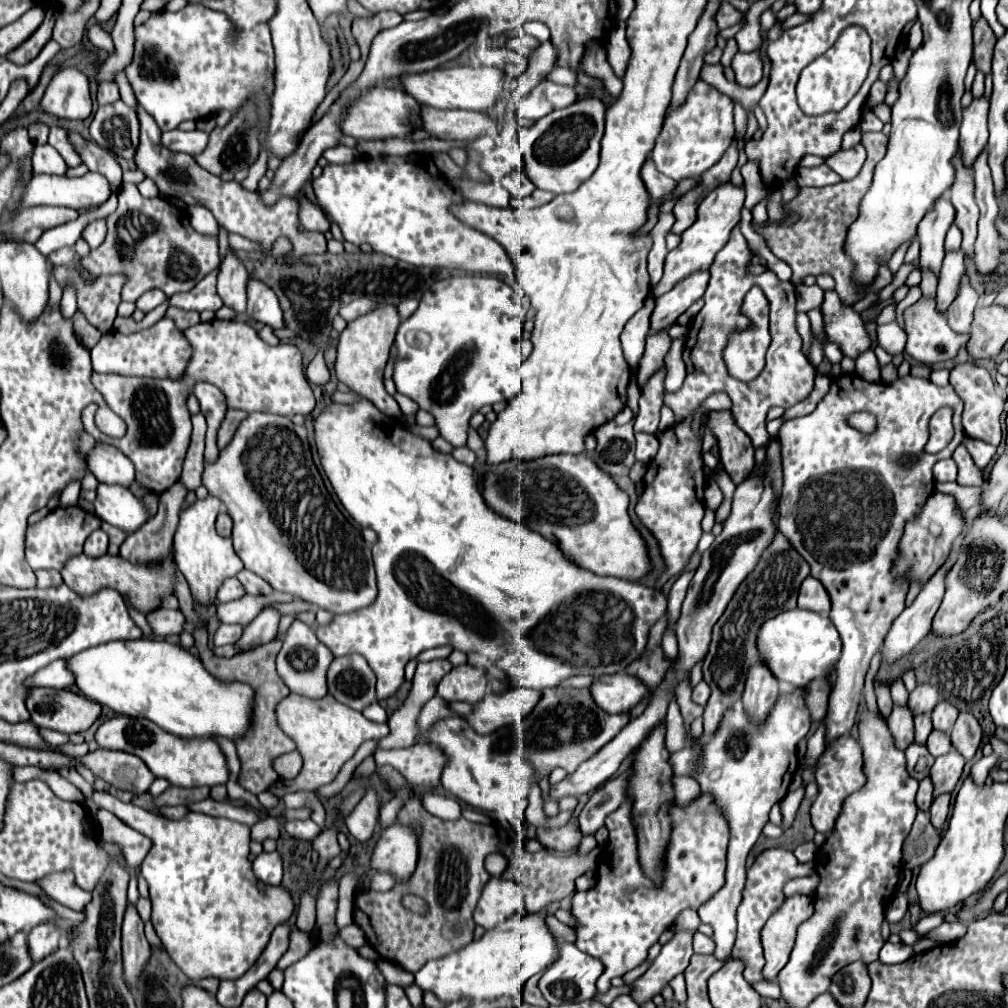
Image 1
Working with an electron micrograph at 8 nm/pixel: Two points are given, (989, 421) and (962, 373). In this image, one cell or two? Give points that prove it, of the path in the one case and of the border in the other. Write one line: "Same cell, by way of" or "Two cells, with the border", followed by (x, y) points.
Same cell, by way of (992, 410), (978, 391)

